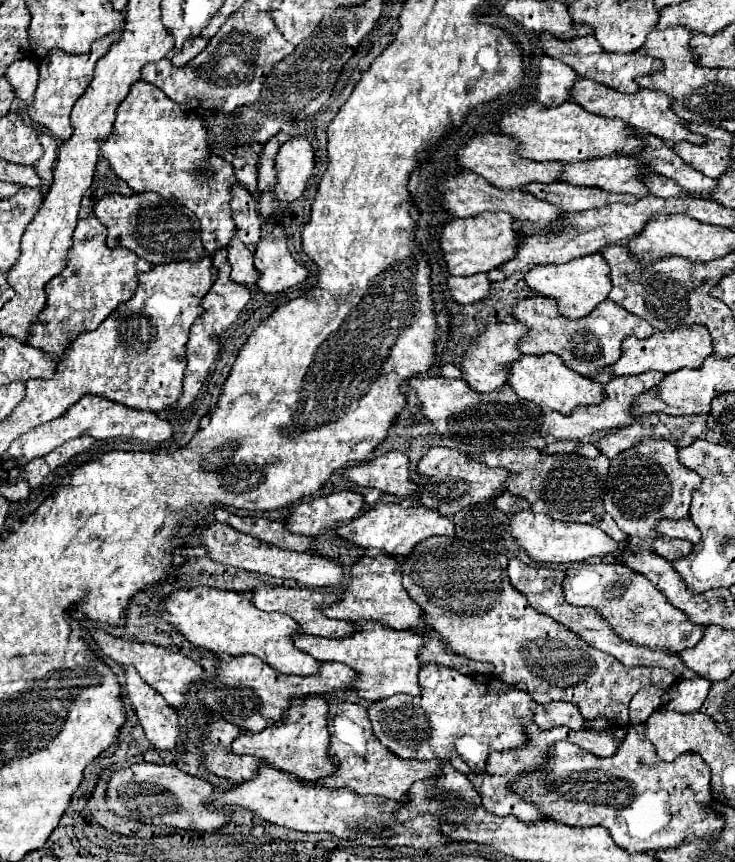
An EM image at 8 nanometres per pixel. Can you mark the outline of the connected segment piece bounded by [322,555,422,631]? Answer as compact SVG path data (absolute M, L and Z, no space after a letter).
M376 555L376 557L360 557L350 571L350 585L342 593L340 601L332 603L330 607L324 607L322 613L328 619L342 619L342 621L380 621L388 623L388 627L396 627L396 631L404 631L410 627L416 627L420 621L420 607L408 597L408 593L402 587L400 571L396 571L402 565L402 557L388 557L388 555Z

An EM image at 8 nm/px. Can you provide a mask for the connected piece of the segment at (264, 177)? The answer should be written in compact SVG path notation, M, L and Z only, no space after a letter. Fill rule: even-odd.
M278 133L274 139L270 139L262 149L260 163L258 163L258 191L264 191L266 187L270 189L276 184L276 169L274 167L274 157L276 157L280 145L288 139L286 133Z

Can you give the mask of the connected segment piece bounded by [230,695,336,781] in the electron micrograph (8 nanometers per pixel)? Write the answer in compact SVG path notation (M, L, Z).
M320 695L298 699L296 703L292 703L292 711L288 711L284 723L276 723L276 727L266 727L260 733L240 733L230 745L230 751L234 751L236 755L258 757L266 765L300 777L302 781L322 779L324 775L332 775L336 771L336 765L328 757L330 733L326 727L326 715L328 703Z

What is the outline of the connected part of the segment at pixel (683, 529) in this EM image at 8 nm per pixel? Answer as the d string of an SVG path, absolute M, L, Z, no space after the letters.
M662 519L662 521L656 525L656 531L658 531L660 535L666 535L666 537L686 539L686 541L690 541L692 545L698 545L698 543L700 543L700 531L694 527L694 523L692 523L690 519L678 519L678 521Z

